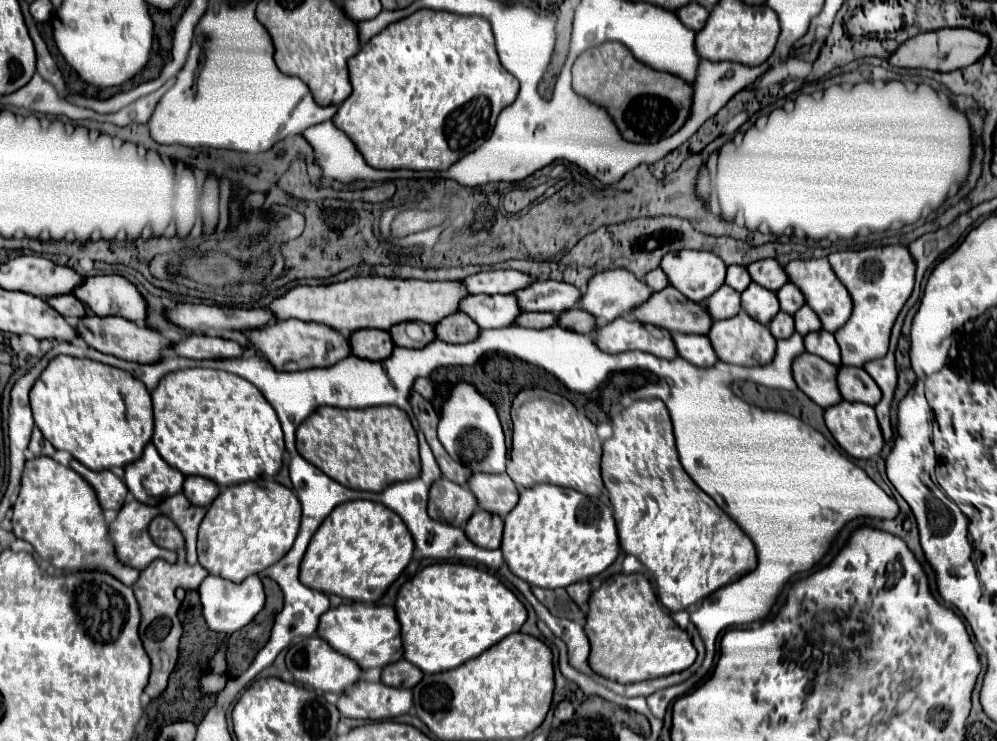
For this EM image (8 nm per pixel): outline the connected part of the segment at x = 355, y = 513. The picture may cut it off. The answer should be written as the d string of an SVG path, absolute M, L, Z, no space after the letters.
M353 500L333 508L313 534L301 562L301 582L353 602L377 602L411 562L413 538L403 520L379 502Z

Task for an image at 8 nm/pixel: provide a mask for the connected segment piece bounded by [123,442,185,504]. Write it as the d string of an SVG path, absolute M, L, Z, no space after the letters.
M149 442L141 458L125 466L123 480L135 500L143 504L159 504L161 500L181 492L185 476L171 468Z

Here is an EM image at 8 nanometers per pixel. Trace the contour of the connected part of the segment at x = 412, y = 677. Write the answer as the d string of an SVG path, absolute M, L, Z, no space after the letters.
M399 660L393 664L387 664L381 672L381 682L387 686L401 686L401 688L413 688L421 680L423 672L415 668L407 660Z

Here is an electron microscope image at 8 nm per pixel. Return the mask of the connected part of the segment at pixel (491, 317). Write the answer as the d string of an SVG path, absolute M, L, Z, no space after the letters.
M501 294L467 296L467 300L459 304L459 312L467 312L467 316L471 316L471 320L475 320L475 324L479 324L479 328L483 330L511 326L513 320L521 314L521 310L517 308L517 300L511 294L507 296L501 296Z

